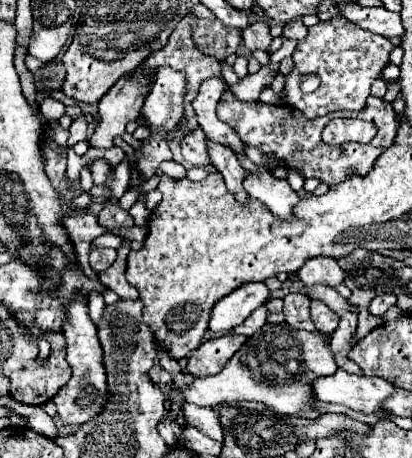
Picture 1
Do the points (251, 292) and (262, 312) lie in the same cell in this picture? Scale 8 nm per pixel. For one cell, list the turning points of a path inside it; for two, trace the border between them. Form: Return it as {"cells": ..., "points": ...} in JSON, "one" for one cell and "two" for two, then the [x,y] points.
{"cells":"two","points":[[232,333],[232,331],[238,325],[241,325],[248,317],[250,317],[250,315],[256,309],[258,309],[258,307],[265,305]]}

